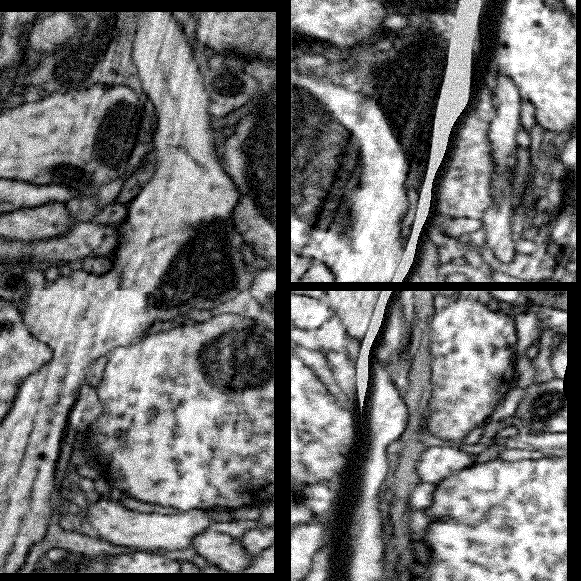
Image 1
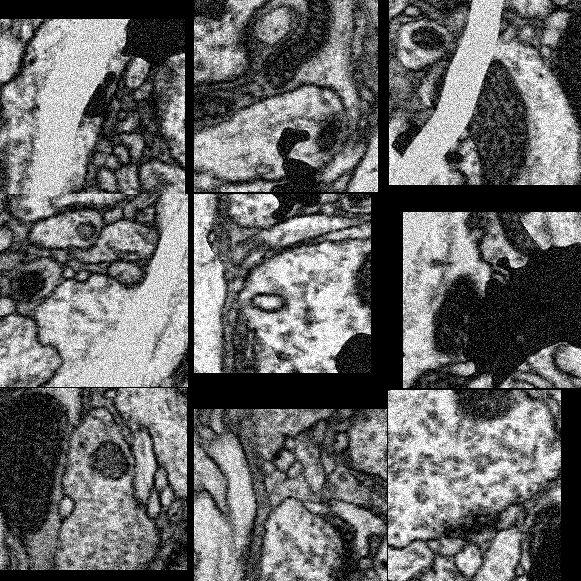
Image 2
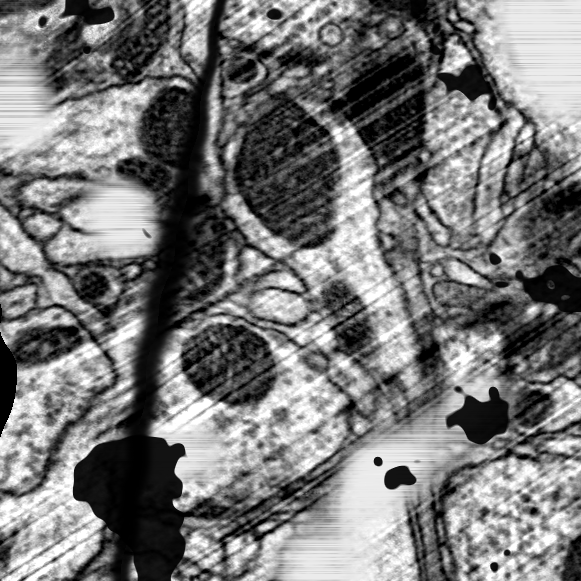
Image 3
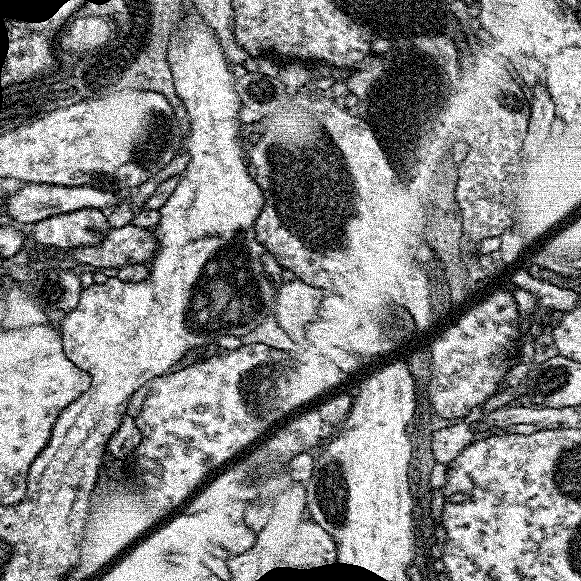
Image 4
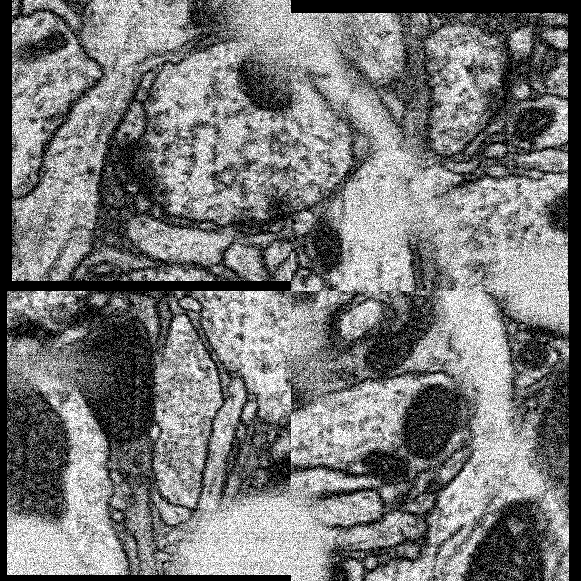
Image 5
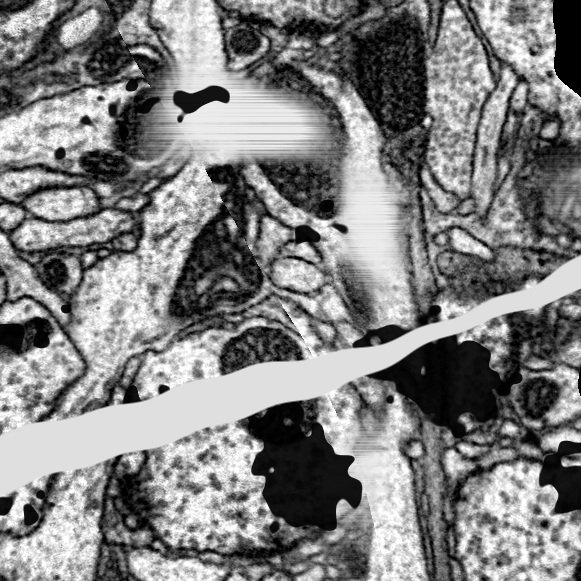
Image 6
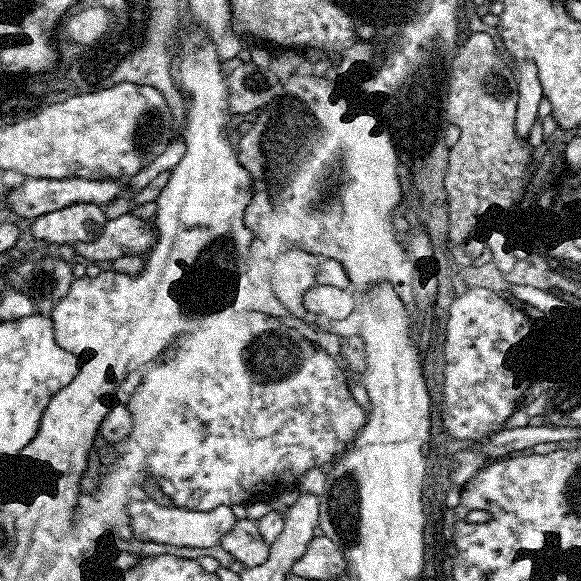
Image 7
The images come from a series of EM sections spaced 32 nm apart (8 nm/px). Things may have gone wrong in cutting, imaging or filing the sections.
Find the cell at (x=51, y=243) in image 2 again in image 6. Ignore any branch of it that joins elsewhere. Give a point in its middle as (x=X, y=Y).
(x=62, y=202)

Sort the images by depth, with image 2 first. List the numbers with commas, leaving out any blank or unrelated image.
2, 7, 4, 1, 5, 6, 3

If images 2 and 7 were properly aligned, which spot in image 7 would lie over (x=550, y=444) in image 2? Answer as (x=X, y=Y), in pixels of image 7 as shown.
(x=341, y=402)

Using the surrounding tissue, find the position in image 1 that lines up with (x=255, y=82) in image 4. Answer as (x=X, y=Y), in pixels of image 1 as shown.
(x=220, y=76)

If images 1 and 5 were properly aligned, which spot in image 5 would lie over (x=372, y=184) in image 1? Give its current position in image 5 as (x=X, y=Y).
(x=73, y=463)

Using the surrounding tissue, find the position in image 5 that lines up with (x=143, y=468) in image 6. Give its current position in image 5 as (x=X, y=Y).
(x=142, y=135)

